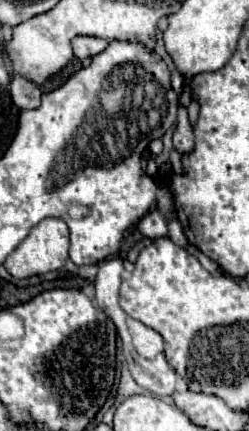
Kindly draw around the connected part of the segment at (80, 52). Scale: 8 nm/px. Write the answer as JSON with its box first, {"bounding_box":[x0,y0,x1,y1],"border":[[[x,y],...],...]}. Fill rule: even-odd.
{"bounding_box":[72,37,108,59],"border":[[[76,37],[72,41],[74,47],[74,57],[78,59],[86,59],[86,57],[94,57],[98,53],[102,53],[106,49],[108,41],[100,39],[100,37]]]}

